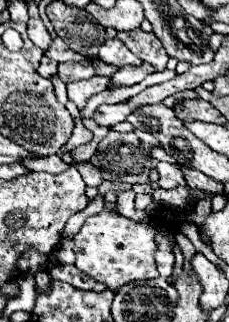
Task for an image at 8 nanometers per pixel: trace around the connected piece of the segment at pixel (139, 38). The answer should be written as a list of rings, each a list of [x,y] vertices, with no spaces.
[[[131,29],[131,31],[117,31],[117,39],[121,39],[137,57],[151,63],[157,71],[163,71],[167,65],[167,53],[161,47],[161,41],[143,29]]]

